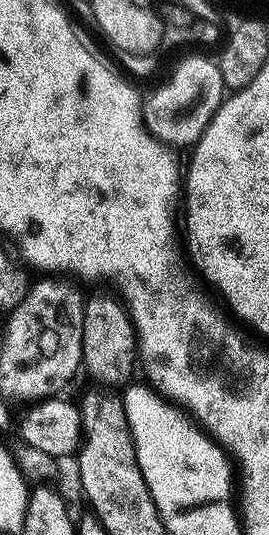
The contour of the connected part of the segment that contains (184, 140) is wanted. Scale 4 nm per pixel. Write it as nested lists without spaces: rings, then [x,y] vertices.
[[[191,55],[175,67],[175,72],[143,103],[143,118],[148,131],[174,148],[190,148],[203,135],[203,130],[223,104],[225,88],[221,69],[214,58]]]

